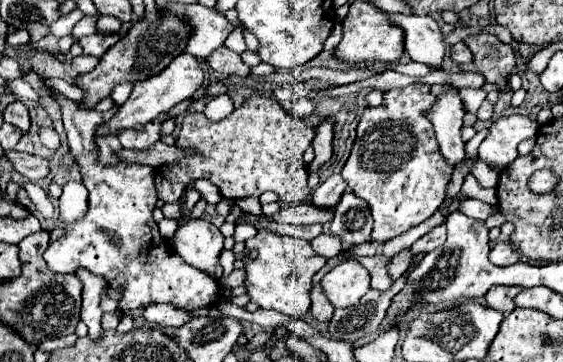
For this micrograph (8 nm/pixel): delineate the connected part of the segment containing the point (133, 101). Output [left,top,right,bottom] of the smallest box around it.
[97,54,204,136]

